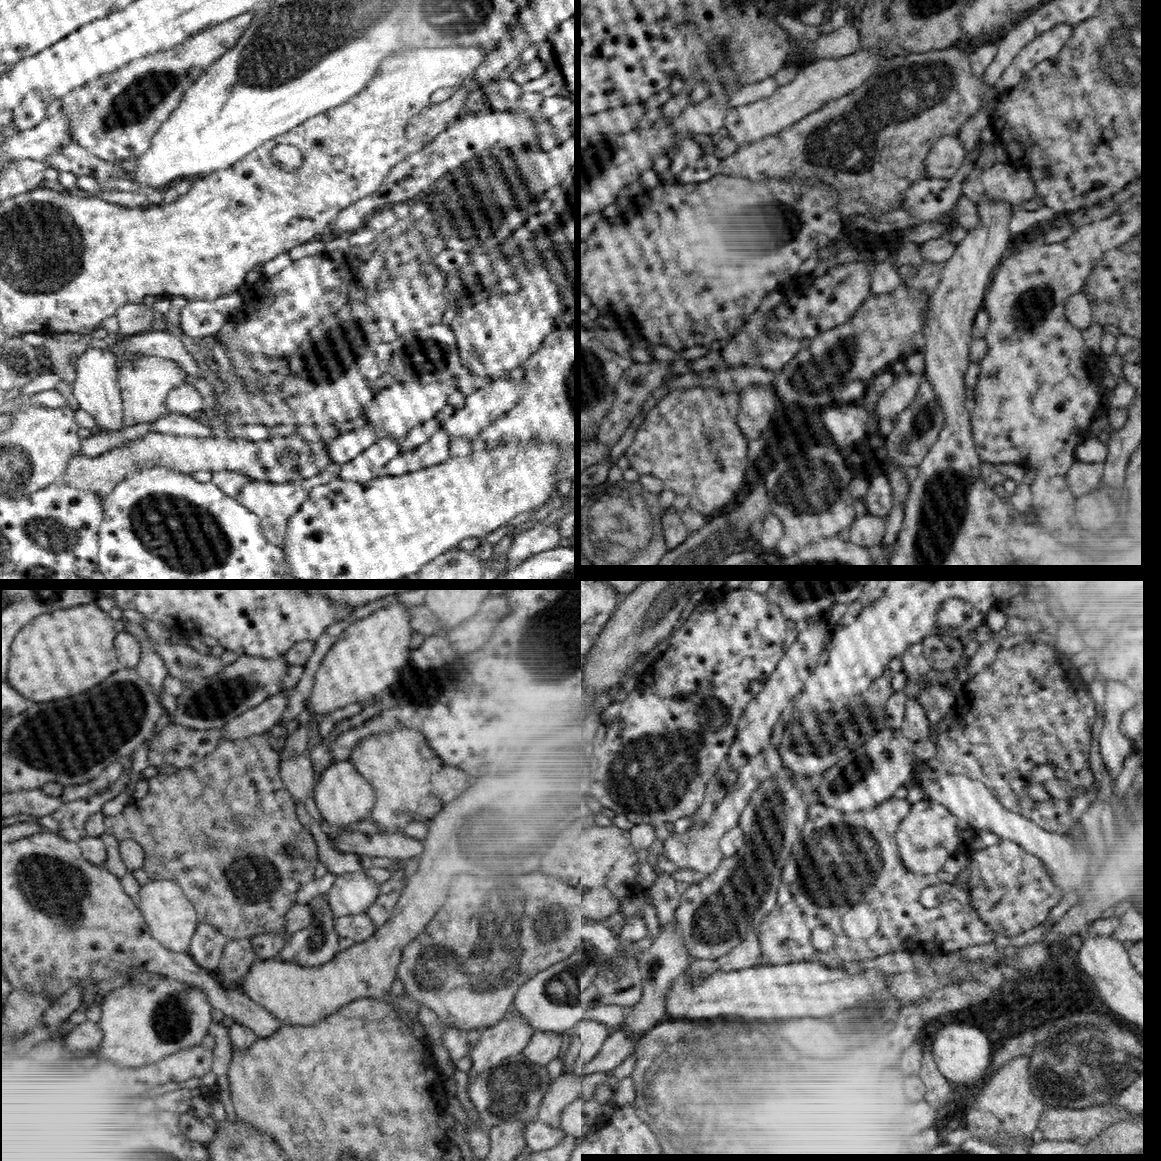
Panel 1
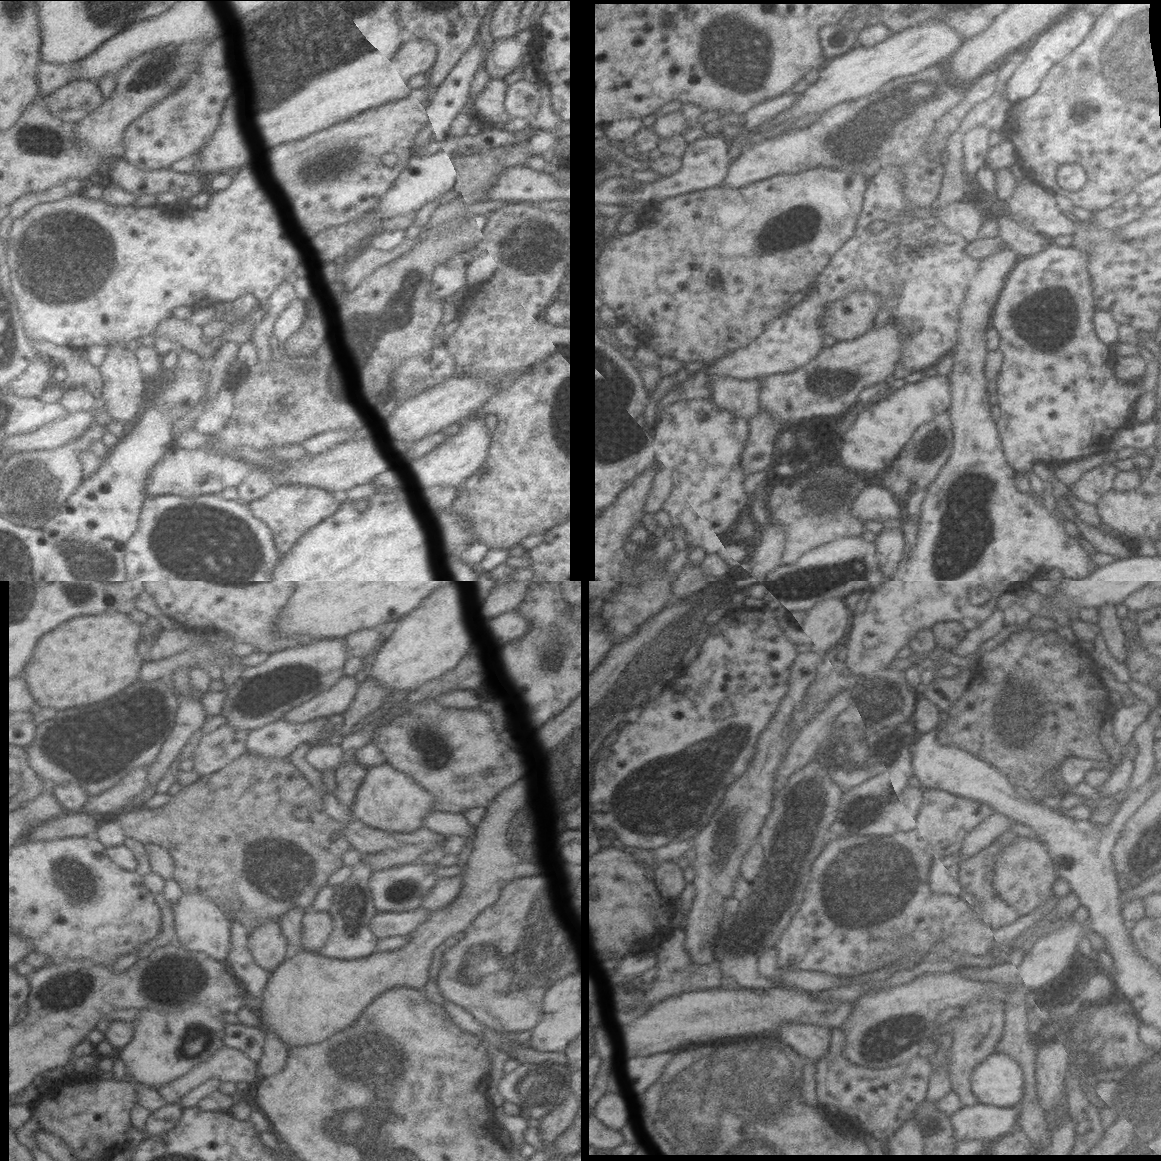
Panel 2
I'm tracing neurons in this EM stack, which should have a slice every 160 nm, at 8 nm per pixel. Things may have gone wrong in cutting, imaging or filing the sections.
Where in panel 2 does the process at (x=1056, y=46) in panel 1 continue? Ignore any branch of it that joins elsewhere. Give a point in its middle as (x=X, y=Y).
(x=1056, y=42)

